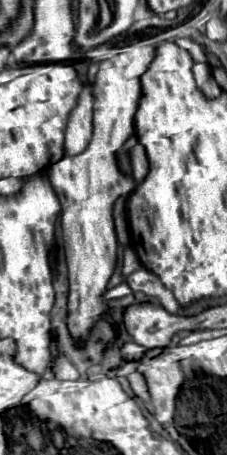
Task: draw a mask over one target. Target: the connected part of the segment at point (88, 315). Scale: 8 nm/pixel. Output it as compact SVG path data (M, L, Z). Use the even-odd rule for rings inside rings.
M130 46L130 52L118 54L110 60L100 62L100 70L96 74L96 84L94 84L94 134L88 144L88 148L78 154L78 156L64 156L60 162L48 168L50 182L58 194L62 212L62 234L64 234L64 252L66 252L66 264L68 264L68 280L70 280L70 292L68 292L68 332L70 336L78 342L78 348L82 348L80 342L90 338L90 332L94 324L106 316L106 304L104 304L104 294L110 276L114 274L116 268L116 250L118 250L118 238L114 230L114 220L112 220L112 206L116 198L124 192L132 192L136 182L124 174L120 174L118 164L116 164L116 150L134 134L134 114L138 108L140 100L140 76L148 70L150 62L154 58L154 48L152 46Z

